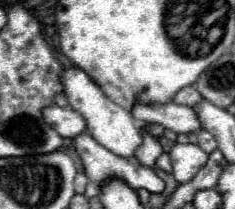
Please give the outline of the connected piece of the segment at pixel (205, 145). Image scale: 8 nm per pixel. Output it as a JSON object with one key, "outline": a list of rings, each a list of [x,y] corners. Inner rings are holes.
{"outline":[[[200,130],[200,132],[198,132],[198,146],[200,146],[204,152],[210,154],[210,152],[216,148],[216,140],[214,140],[214,136],[212,136],[210,132]]]}

